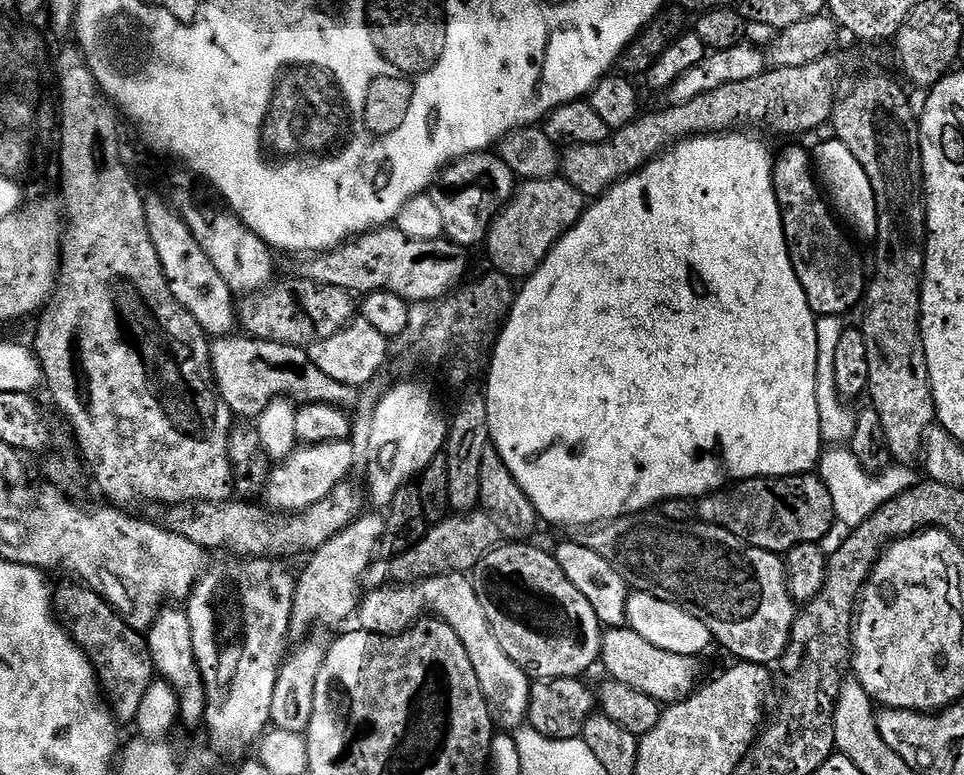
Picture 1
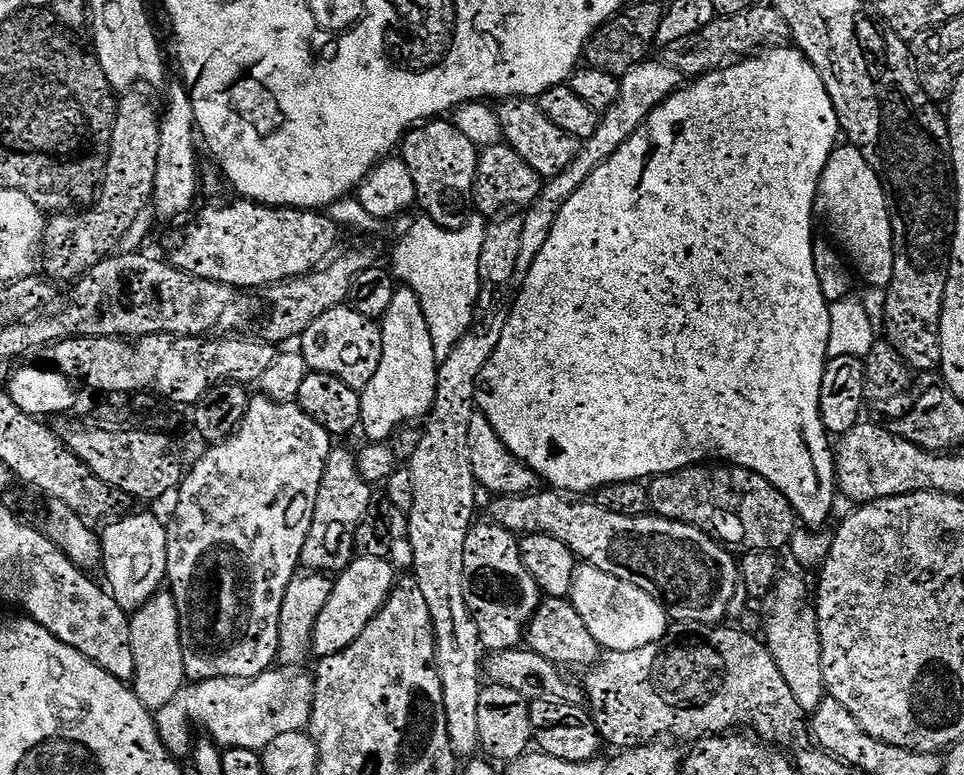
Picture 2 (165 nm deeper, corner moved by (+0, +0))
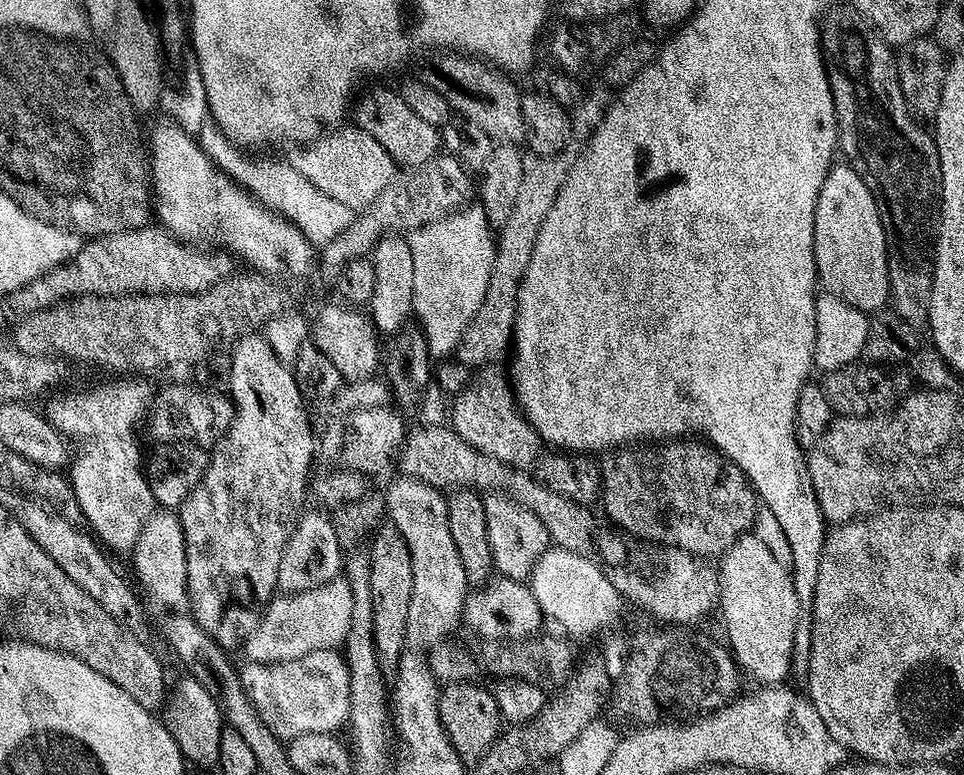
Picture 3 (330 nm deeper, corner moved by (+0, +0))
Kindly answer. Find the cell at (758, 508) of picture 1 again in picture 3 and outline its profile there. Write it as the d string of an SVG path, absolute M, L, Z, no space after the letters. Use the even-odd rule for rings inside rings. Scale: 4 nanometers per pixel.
M681 438L675 442L660 442L655 446L628 446L620 450L612 450L603 457L600 464L600 483L602 485L602 509L616 524L621 524L632 536L637 536L640 540L653 540L656 546L680 547L695 558L702 556L715 556L720 558L731 550L736 542L744 535L751 533L756 524L756 515L762 509L761 501L756 495L756 490L746 478L744 471L739 468L732 460L717 452L711 444L707 442L693 442L688 438Z

